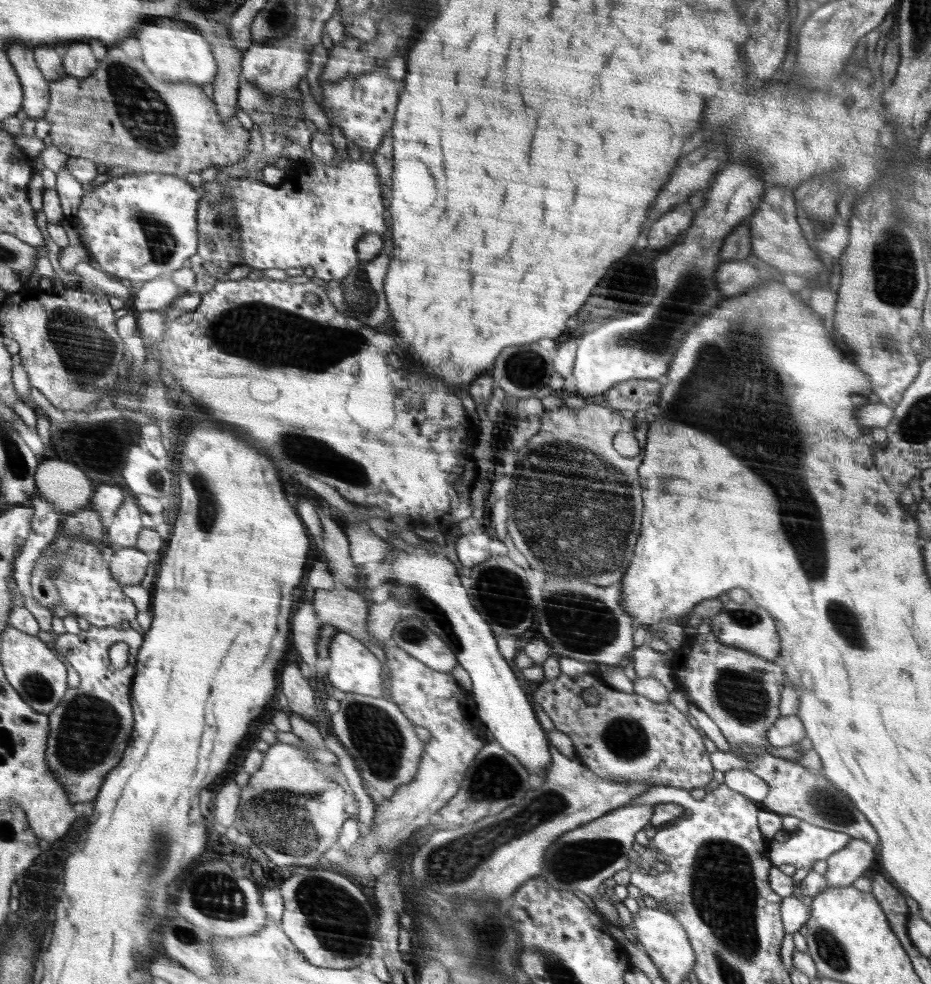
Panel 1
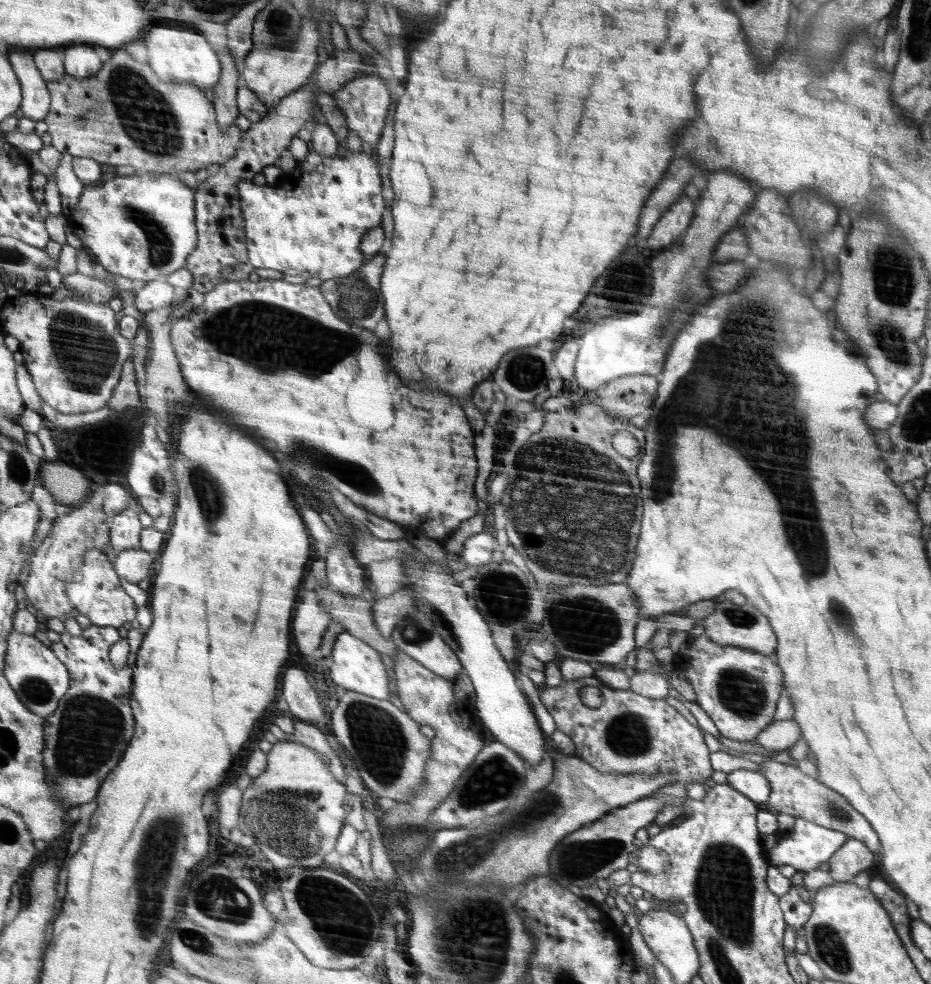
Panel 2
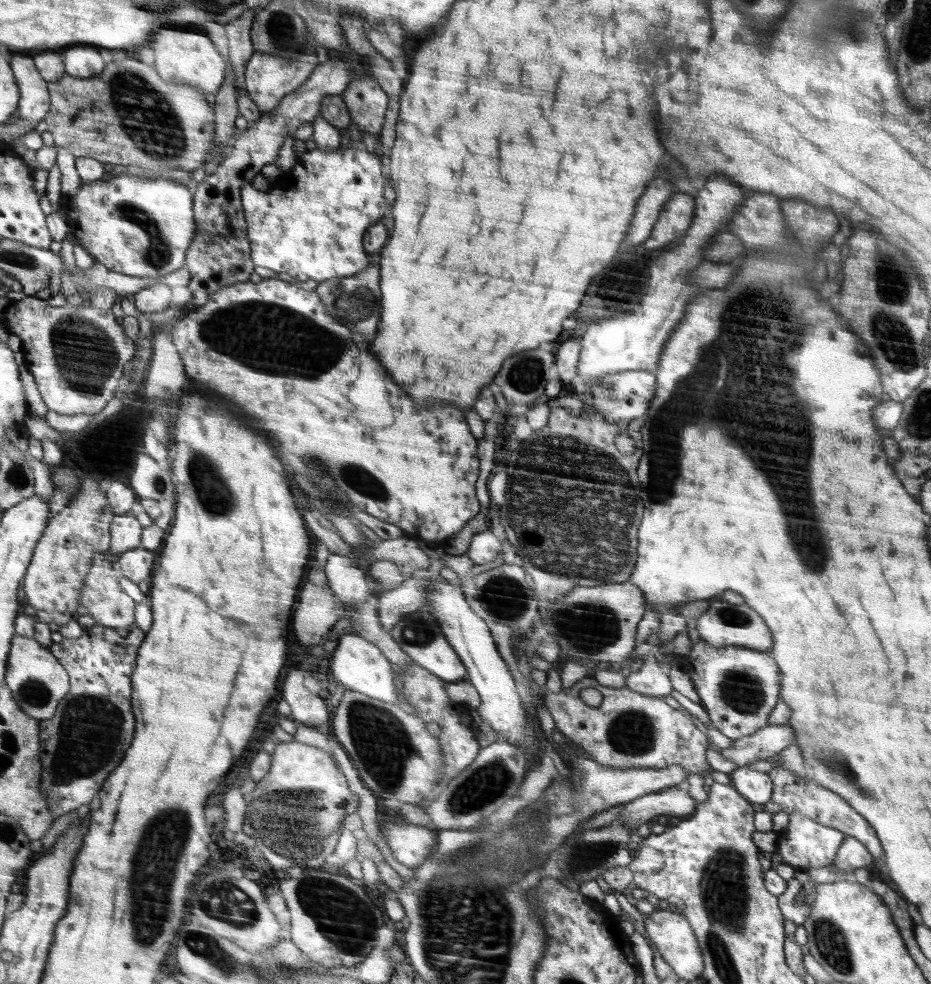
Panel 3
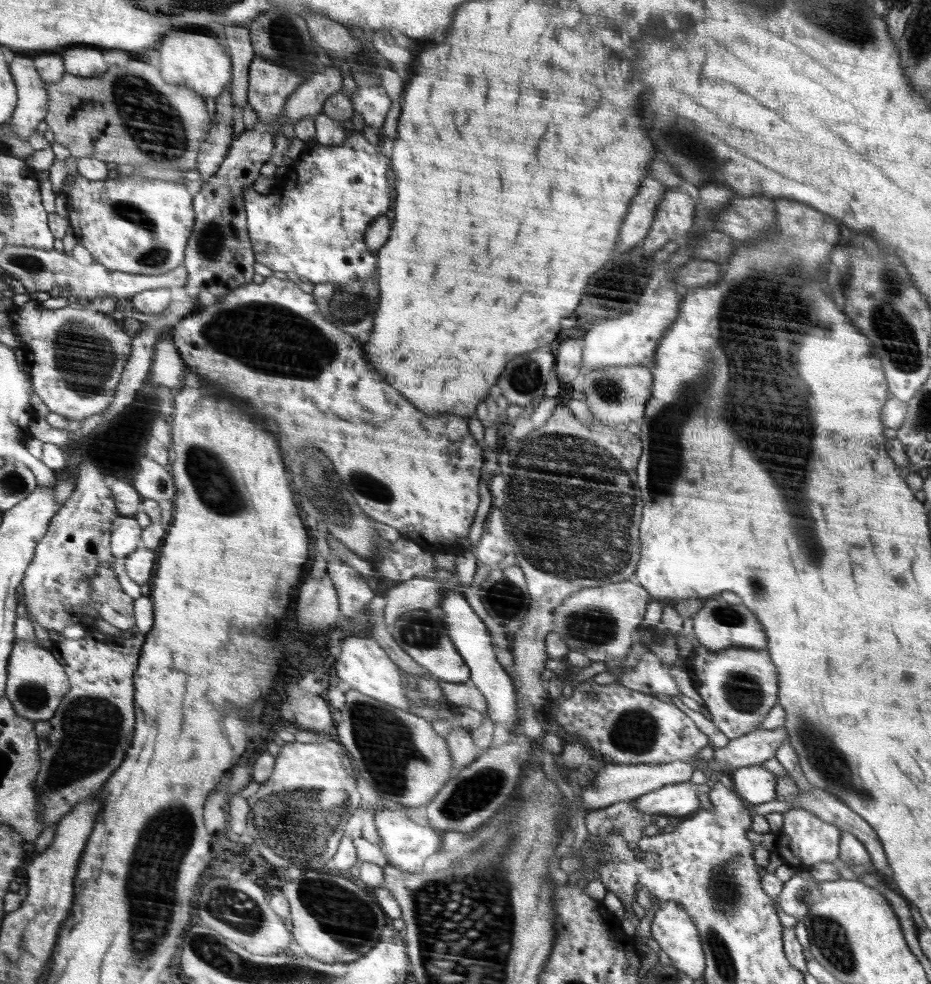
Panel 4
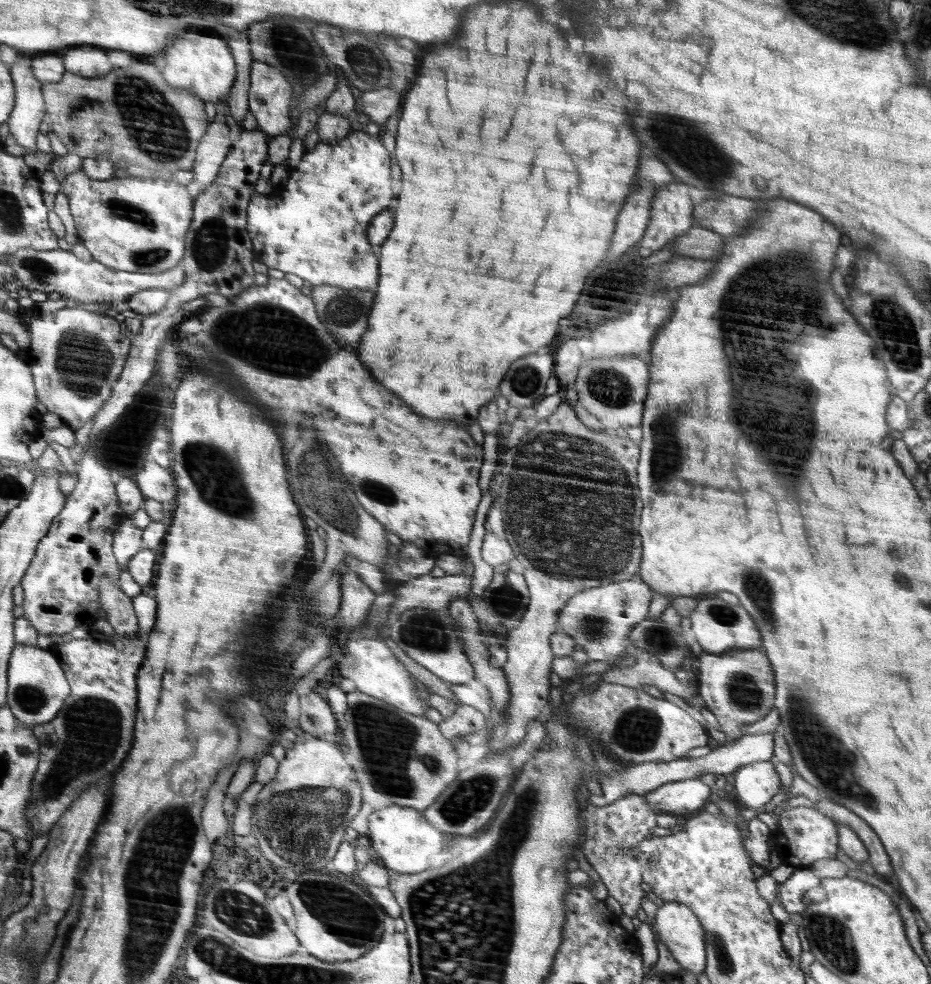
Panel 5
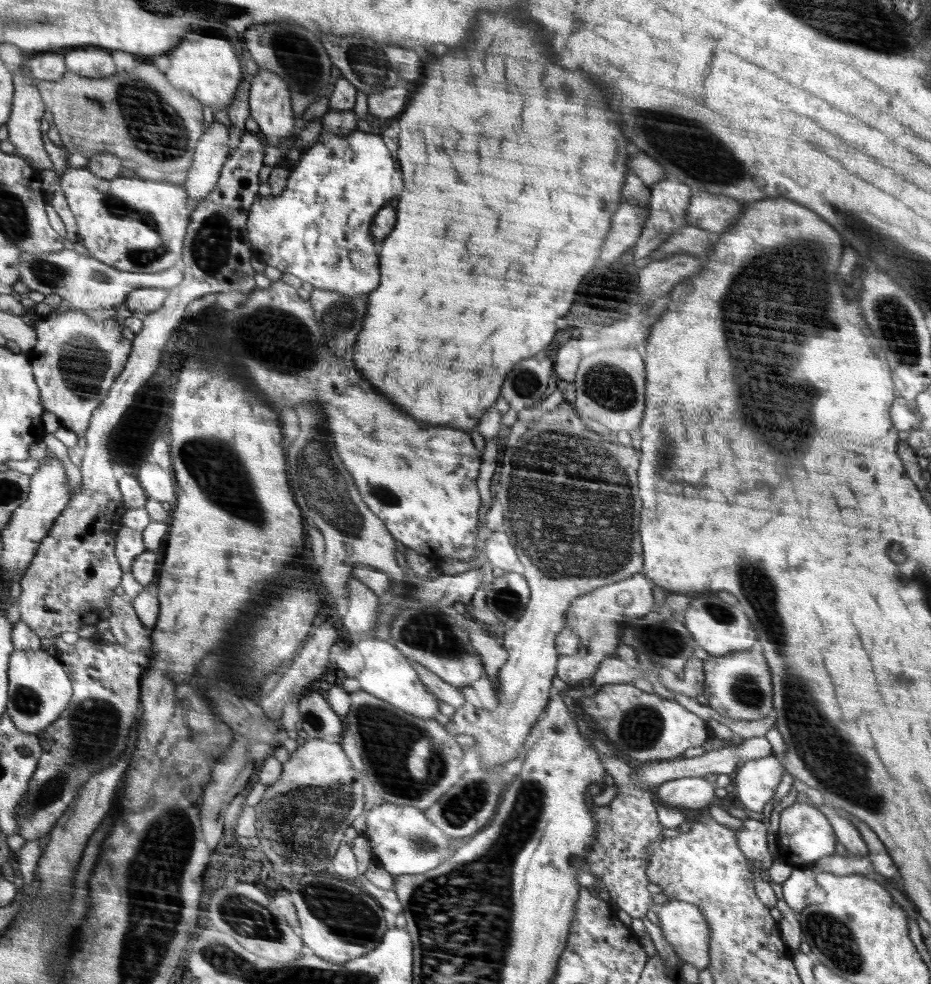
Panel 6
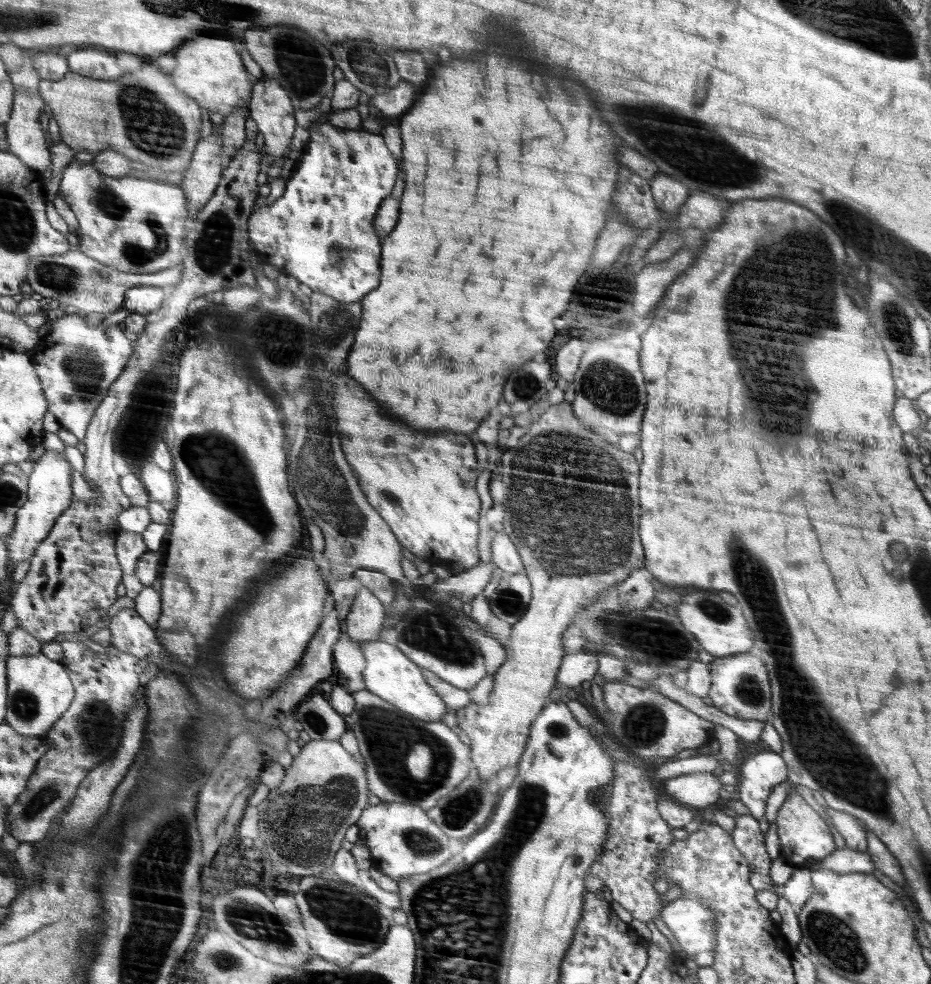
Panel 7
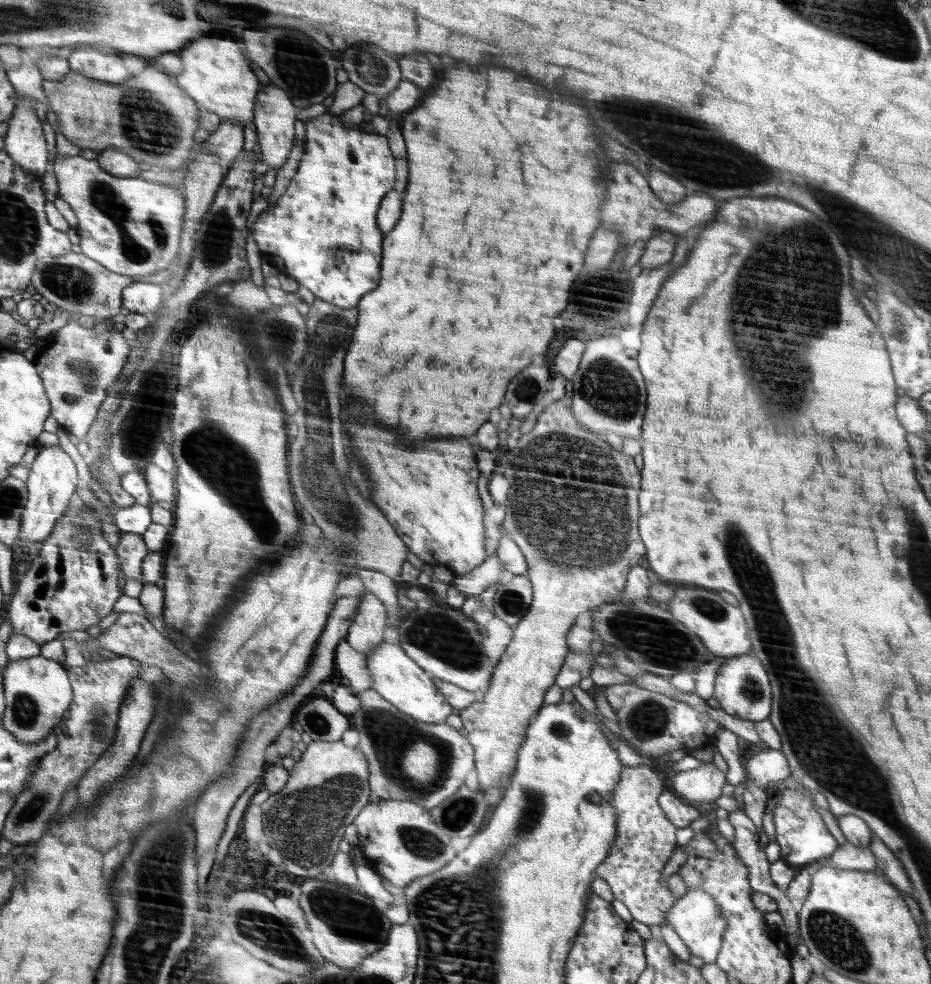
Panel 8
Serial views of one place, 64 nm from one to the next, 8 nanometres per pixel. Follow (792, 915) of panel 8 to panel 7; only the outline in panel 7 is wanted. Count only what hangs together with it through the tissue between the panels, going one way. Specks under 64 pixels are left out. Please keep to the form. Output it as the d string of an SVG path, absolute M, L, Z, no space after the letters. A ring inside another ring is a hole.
M738 814L738 816L734 818L736 818L737 824L731 835L733 836L733 841L735 842L737 849L742 851L743 857L751 866L751 875L749 878L750 884L756 890L768 889L774 892L774 894L778 894L777 907L775 908L779 912L778 917L780 918L778 927L783 932L785 938L790 940L790 945L796 948L801 942L801 930L799 926L798 914L794 912L792 905L779 894L778 886L776 886L770 878L769 872L772 860L766 852L765 838L762 837L758 820L756 820L752 815L746 814Z

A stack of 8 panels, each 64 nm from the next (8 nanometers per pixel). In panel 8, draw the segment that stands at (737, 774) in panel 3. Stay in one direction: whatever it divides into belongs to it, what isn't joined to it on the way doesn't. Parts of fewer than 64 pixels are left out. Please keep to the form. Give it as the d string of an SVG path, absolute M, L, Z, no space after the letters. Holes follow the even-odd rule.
M770 748L752 756L746 762L745 769L747 779L745 780L746 788L742 794L743 811L753 820L760 833L768 800L766 788L771 782L788 778L792 770L784 751Z

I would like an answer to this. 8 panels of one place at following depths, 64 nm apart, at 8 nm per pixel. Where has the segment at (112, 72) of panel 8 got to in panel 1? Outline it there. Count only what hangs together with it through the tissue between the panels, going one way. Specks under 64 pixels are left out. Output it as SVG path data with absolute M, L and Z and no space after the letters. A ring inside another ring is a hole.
M75 42L70 43L65 54L65 68L71 76L78 79L92 77L101 65L101 60L94 54L92 46L88 43Z

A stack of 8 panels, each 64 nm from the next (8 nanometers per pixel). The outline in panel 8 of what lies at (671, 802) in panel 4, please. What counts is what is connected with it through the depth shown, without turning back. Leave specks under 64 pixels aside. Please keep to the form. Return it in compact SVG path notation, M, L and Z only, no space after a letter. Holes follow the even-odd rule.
M720 761L703 763L700 768L676 772L670 776L672 790L690 805L713 802L726 784L726 769L720 771Z

